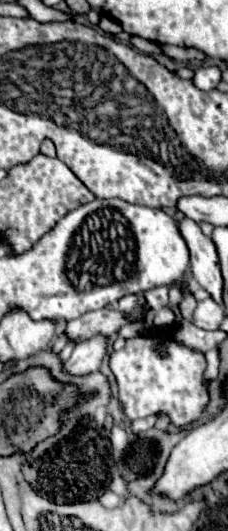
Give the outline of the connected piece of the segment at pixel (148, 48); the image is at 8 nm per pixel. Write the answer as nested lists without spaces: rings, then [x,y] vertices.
[[[138,36],[131,37],[131,44],[139,51],[146,54],[162,54],[162,50],[159,44],[143,39]]]

